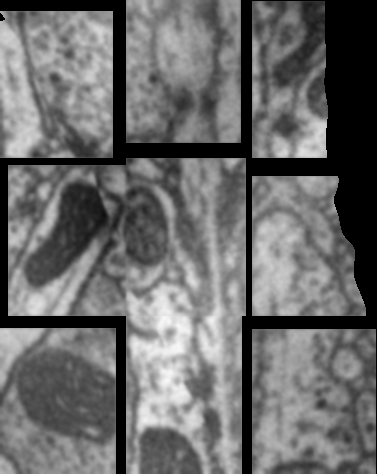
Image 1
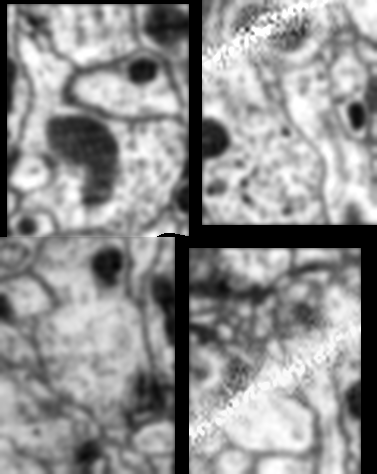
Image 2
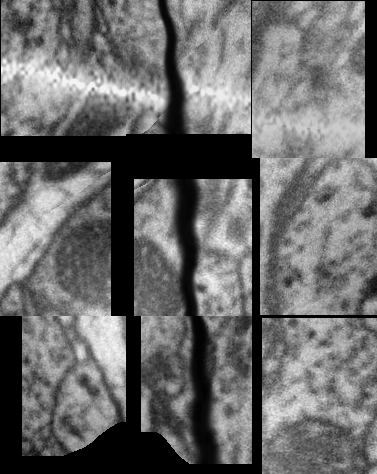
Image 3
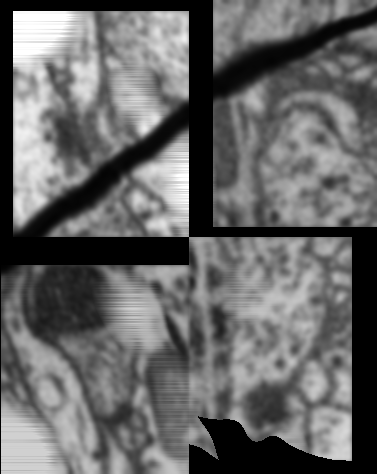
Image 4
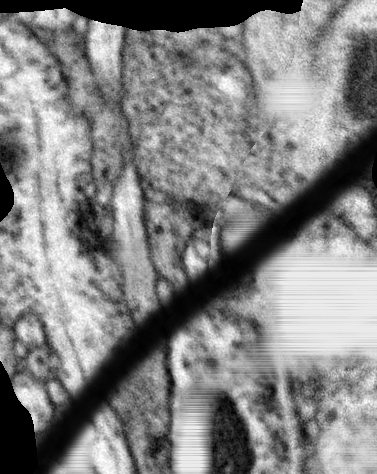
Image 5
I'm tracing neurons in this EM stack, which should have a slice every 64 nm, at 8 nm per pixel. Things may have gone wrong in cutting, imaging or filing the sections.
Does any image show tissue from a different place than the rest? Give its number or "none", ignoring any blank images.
2

